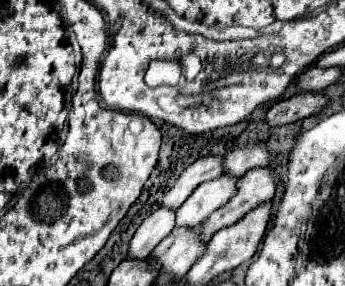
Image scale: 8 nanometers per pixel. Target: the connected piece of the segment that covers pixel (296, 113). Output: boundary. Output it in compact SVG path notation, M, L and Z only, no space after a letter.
M296 94L292 98L276 102L268 110L266 122L268 122L268 126L284 126L284 124L292 124L296 120L304 120L304 118L316 114L318 110L322 110L326 102L328 102L328 98L324 98L322 94Z

